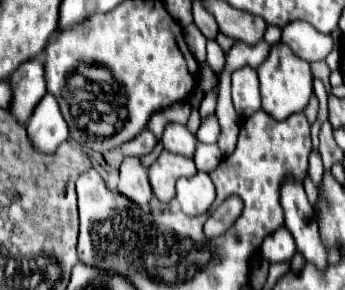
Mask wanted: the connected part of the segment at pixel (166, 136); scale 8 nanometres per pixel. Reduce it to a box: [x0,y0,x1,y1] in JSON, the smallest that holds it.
[161,122,195,156]

